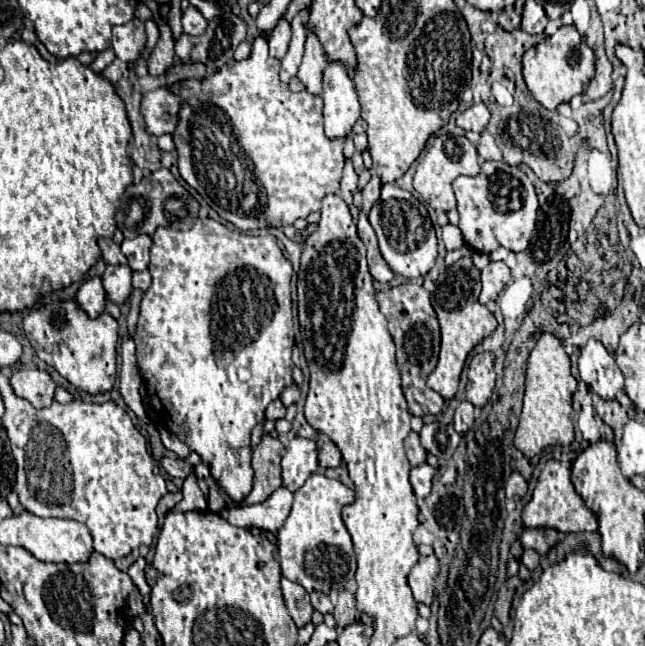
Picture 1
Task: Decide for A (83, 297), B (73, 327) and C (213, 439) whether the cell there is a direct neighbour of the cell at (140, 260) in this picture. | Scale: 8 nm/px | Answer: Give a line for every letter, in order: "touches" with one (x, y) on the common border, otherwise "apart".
A: apart
B: apart
C: touches (149, 252)

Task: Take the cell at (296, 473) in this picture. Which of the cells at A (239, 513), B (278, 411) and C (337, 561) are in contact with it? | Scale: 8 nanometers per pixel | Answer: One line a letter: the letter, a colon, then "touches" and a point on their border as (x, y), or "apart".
A: touches (288, 489)
B: apart
C: touches (304, 481)

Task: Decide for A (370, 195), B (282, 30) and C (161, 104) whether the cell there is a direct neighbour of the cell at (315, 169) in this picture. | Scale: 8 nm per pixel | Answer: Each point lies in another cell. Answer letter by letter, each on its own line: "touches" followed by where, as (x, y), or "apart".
A: apart
B: touches (269, 54)
C: touches (180, 109)

